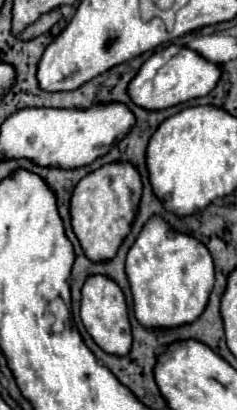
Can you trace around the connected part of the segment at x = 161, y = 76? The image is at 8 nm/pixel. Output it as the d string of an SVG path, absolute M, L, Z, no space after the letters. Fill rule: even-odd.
M170 44L166 48L156 50L138 70L138 74L128 84L128 96L130 100L144 108L144 110L162 110L170 108L182 102L188 102L192 98L206 96L220 80L220 68L208 60L204 60L198 52L180 46Z

